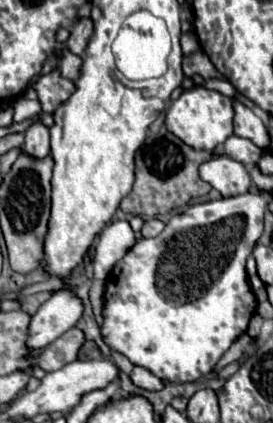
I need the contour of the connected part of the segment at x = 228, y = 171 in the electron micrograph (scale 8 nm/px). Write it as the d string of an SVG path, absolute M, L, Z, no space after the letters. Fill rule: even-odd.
M224 154L218 156L216 160L204 162L200 166L200 176L212 188L216 188L224 198L246 194L252 184L246 166Z

